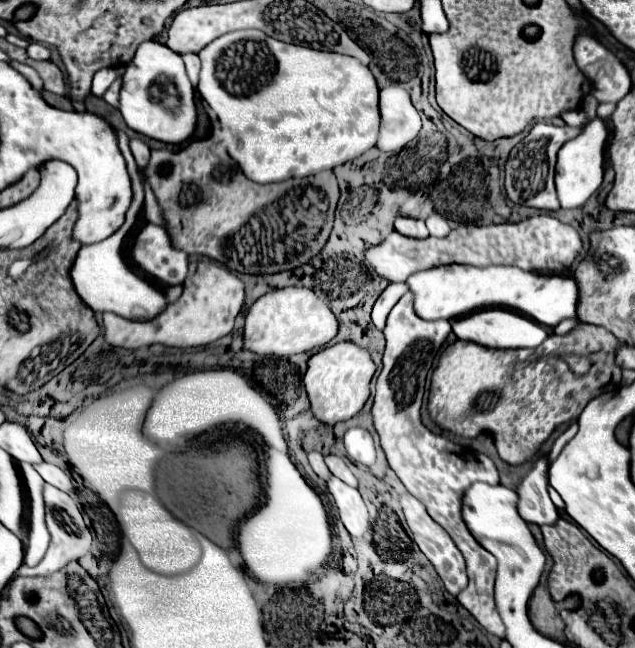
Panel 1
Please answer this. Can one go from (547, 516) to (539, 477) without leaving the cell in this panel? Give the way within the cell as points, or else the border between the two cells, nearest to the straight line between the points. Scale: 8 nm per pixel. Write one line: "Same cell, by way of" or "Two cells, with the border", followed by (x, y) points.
Same cell, by way of (548, 516)

